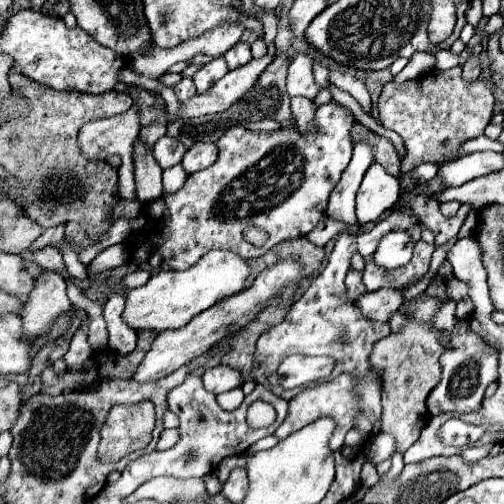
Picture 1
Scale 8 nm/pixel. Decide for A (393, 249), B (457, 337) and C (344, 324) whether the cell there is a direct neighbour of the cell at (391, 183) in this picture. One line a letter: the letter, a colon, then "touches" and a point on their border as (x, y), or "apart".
A: apart
B: apart
C: touches (383, 216)

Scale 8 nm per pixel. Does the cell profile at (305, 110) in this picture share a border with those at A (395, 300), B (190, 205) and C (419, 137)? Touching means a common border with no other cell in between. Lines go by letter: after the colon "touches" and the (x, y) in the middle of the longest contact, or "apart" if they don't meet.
A: apart
B: touches (313, 123)
C: apart

